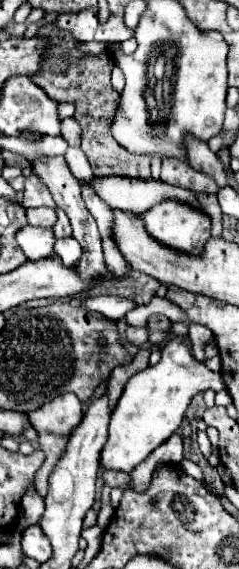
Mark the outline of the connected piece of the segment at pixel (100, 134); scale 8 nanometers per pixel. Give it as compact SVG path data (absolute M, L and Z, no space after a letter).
M44 27L44 35L52 37L52 45L46 49L44 65L36 79L32 79L38 87L42 87L52 99L56 101L70 101L76 105L74 119L82 127L82 151L88 157L94 175L122 175L122 177L150 177L150 157L136 157L128 153L124 147L120 147L114 137L110 135L110 123L112 115L118 107L120 93L110 85L110 71L114 67L114 61L110 55L80 55L80 51L74 47L74 39L70 35L60 33L56 27Z

